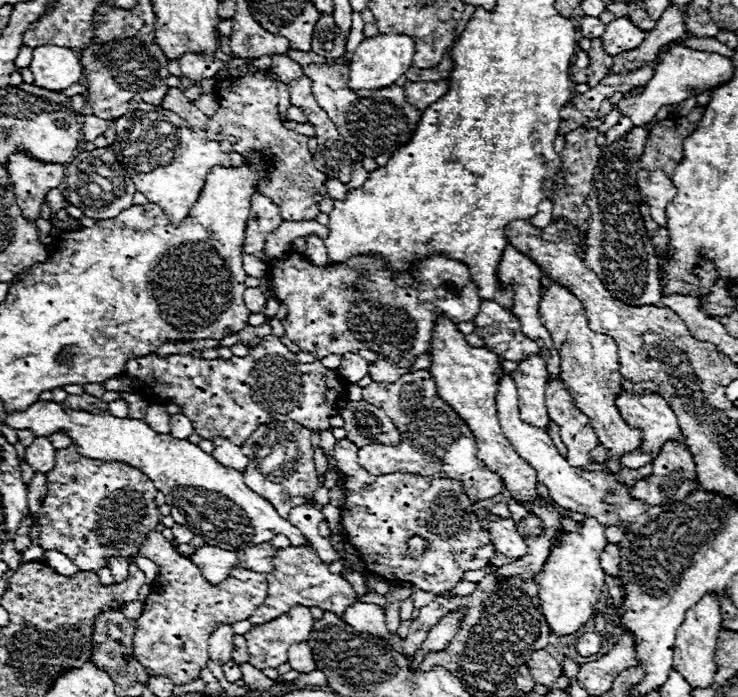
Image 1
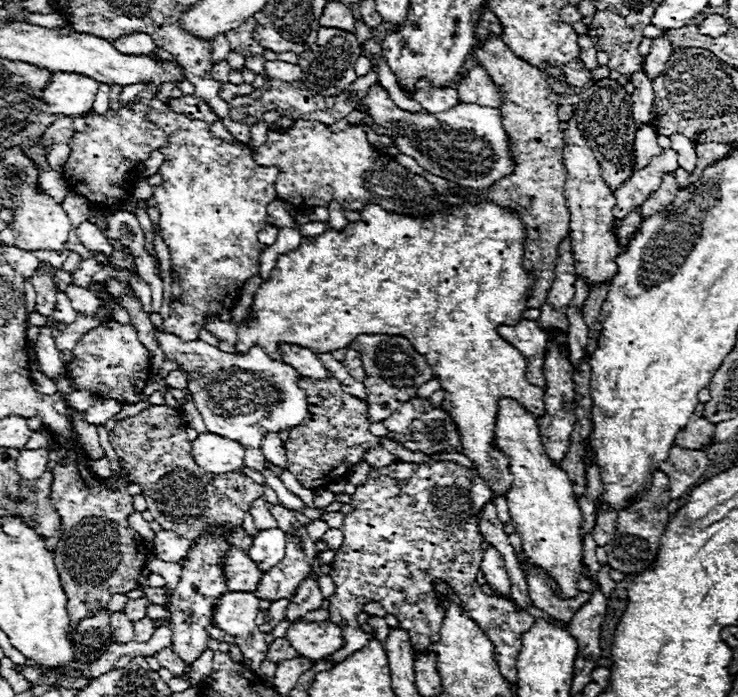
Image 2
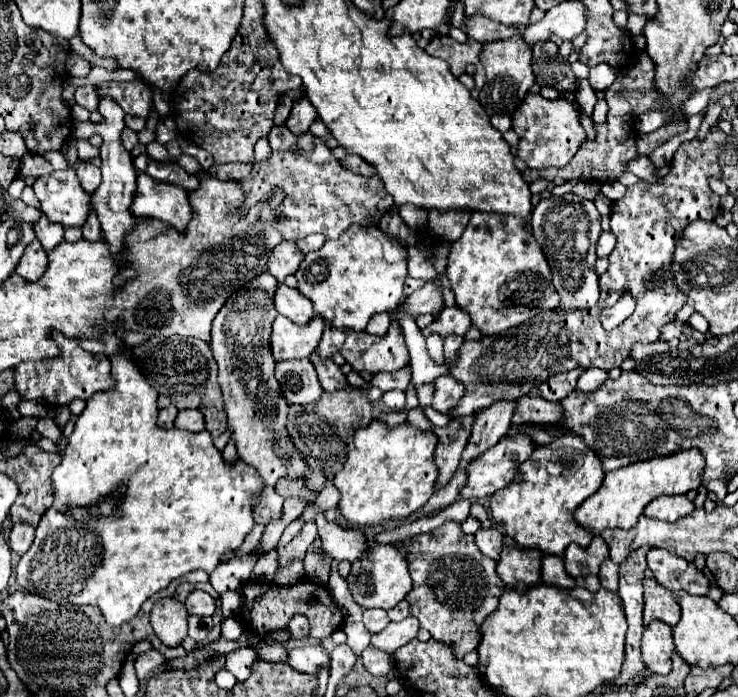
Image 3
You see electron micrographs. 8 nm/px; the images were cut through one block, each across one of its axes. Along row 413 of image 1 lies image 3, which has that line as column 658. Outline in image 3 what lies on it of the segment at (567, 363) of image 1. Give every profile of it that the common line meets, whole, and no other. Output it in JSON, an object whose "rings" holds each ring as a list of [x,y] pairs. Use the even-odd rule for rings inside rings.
{"rings":[[[648,574],[644,578],[644,624],[650,620],[662,620],[674,626],[680,620],[680,606],[674,600],[674,594]]]}

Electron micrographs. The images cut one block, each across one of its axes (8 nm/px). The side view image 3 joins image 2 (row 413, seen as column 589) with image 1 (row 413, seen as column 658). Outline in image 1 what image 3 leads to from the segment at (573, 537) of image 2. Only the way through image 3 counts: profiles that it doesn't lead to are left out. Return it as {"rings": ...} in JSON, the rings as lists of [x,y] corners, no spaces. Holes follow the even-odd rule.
{"rings":[[[440,316],[434,324],[432,340],[428,344],[428,354],[432,356],[432,364],[428,366],[428,372],[434,376],[436,388],[444,402],[448,402],[456,412],[462,416],[462,420],[472,428],[472,434],[478,442],[478,458],[496,474],[502,476],[506,490],[516,502],[534,500],[538,496],[536,492],[536,472],[522,460],[512,444],[502,434],[500,422],[496,418],[496,386],[498,386],[498,374],[500,374],[500,358],[486,350],[486,348],[474,348],[464,340],[464,334],[458,332],[456,324],[444,316]]]}

